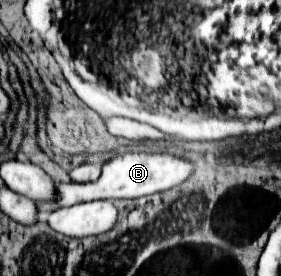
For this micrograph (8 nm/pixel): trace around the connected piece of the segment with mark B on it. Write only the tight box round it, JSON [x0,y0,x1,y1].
[37,152,193,212]

